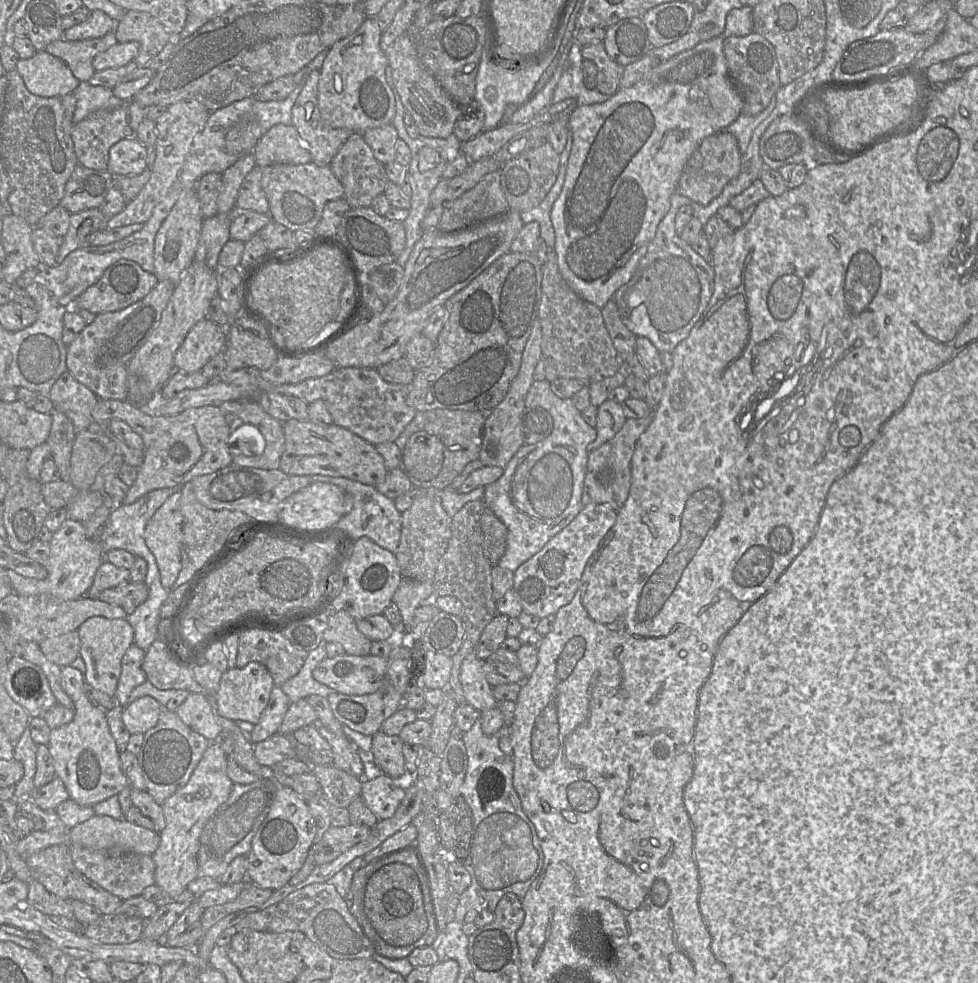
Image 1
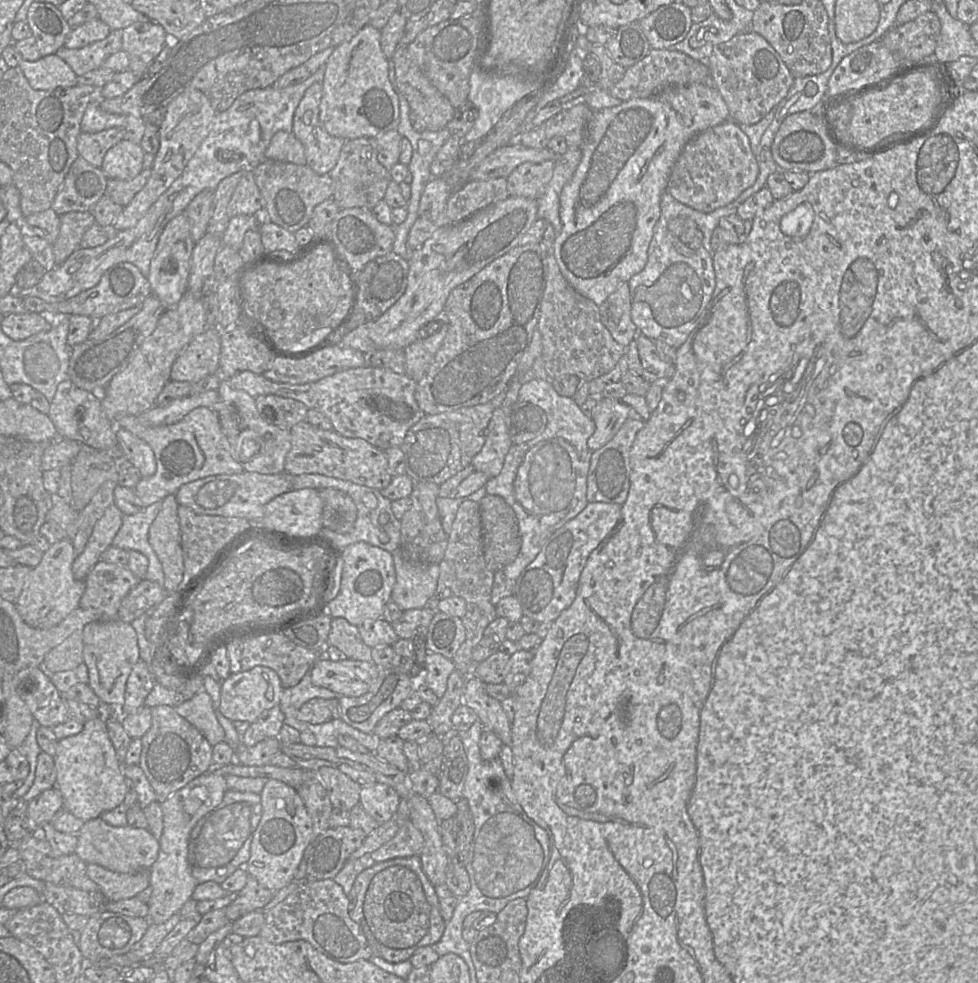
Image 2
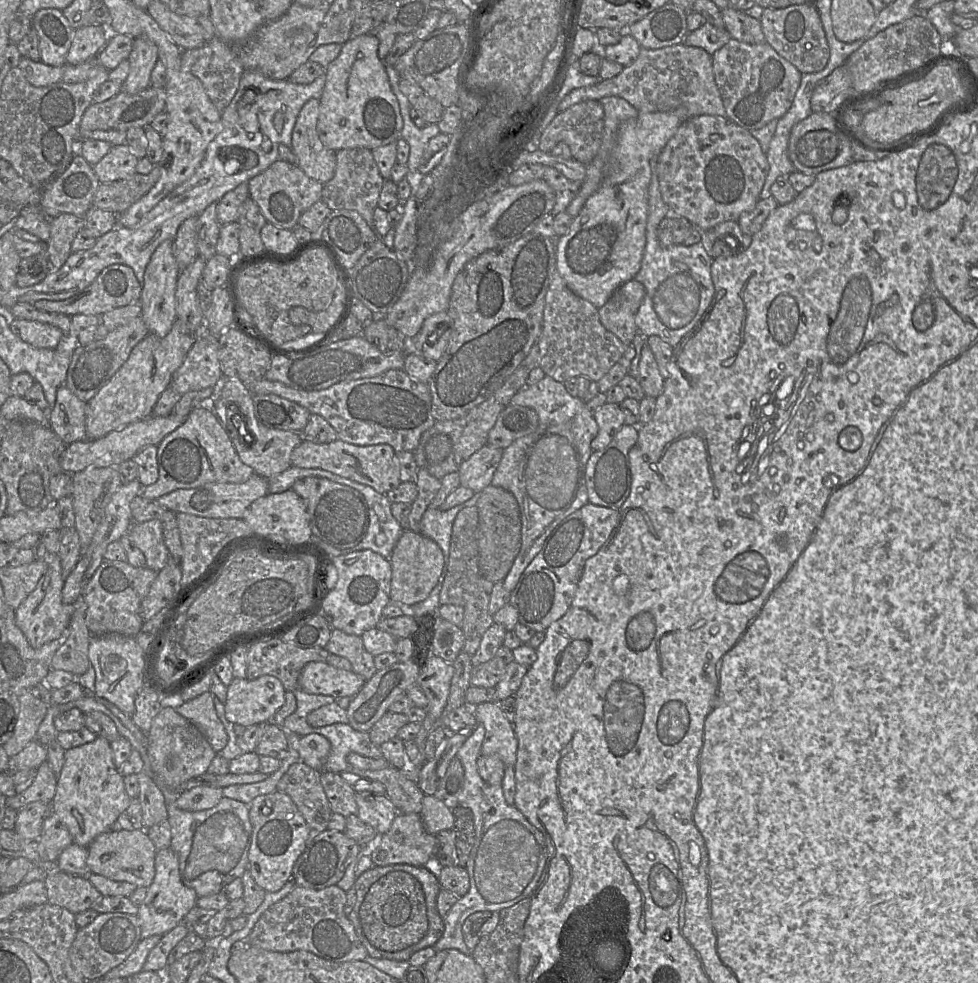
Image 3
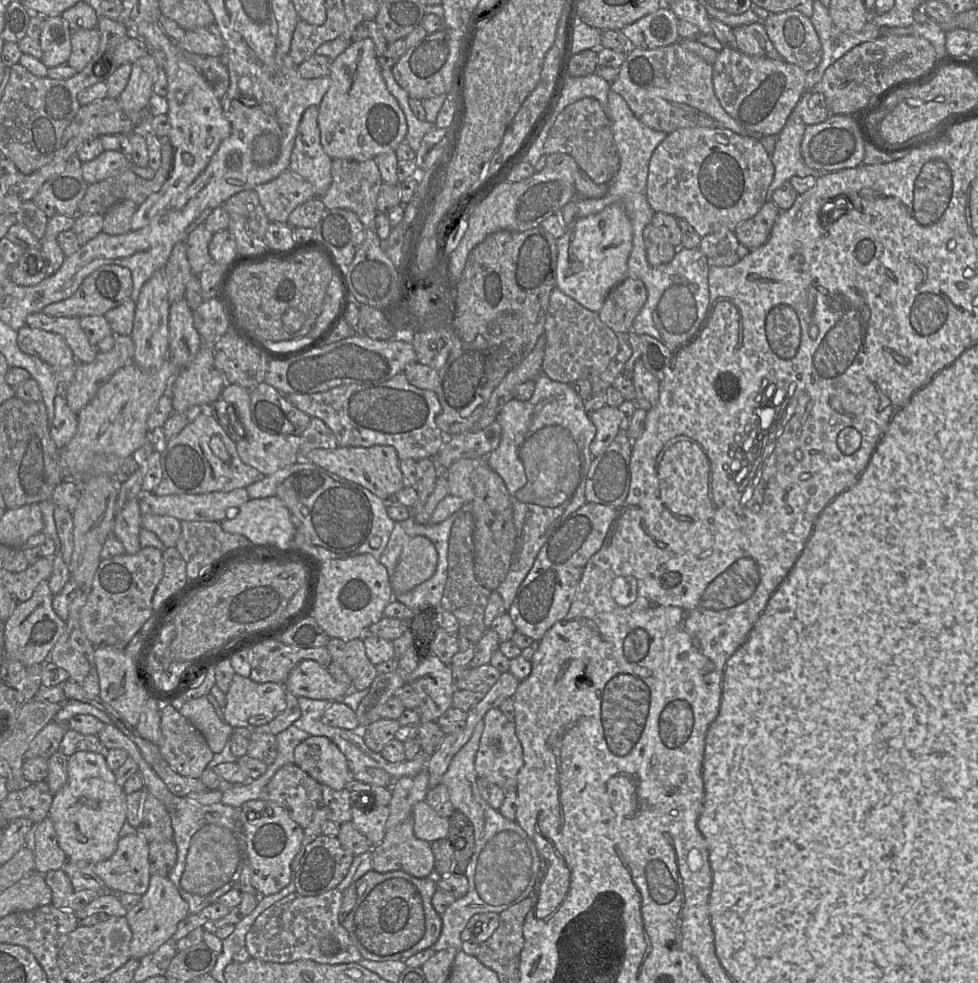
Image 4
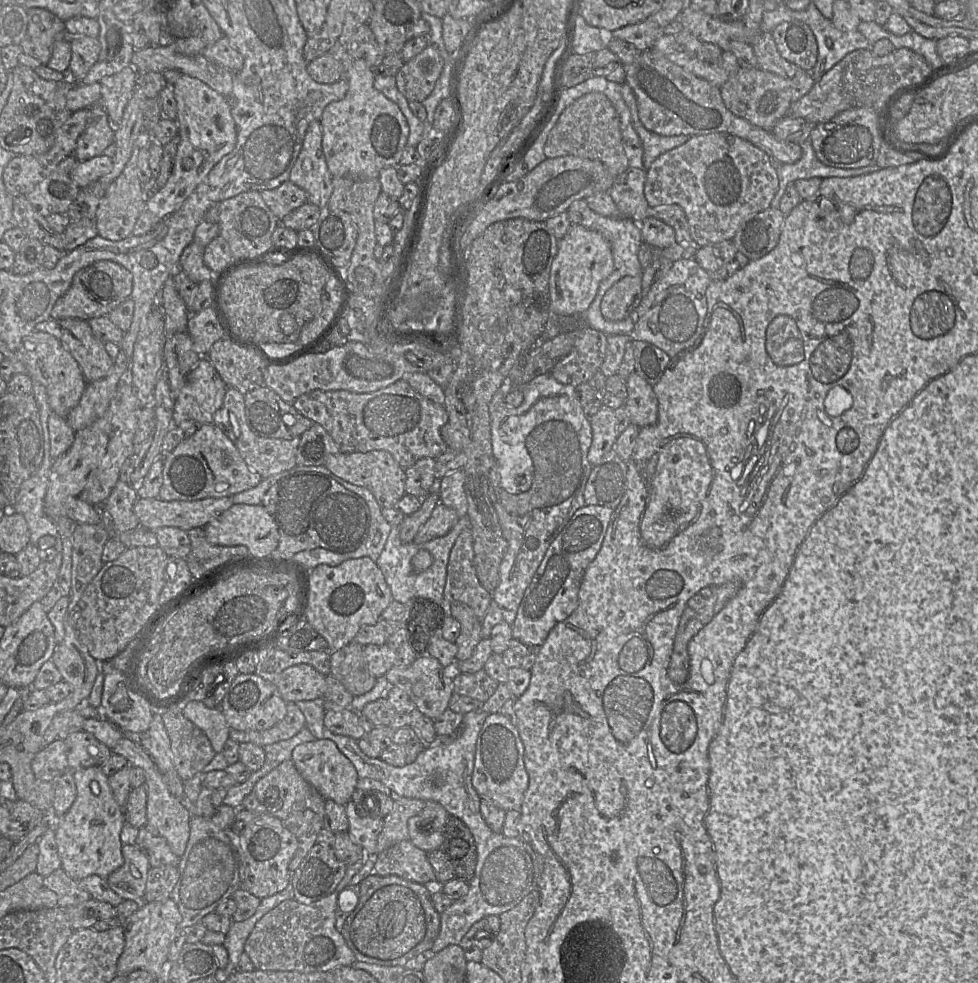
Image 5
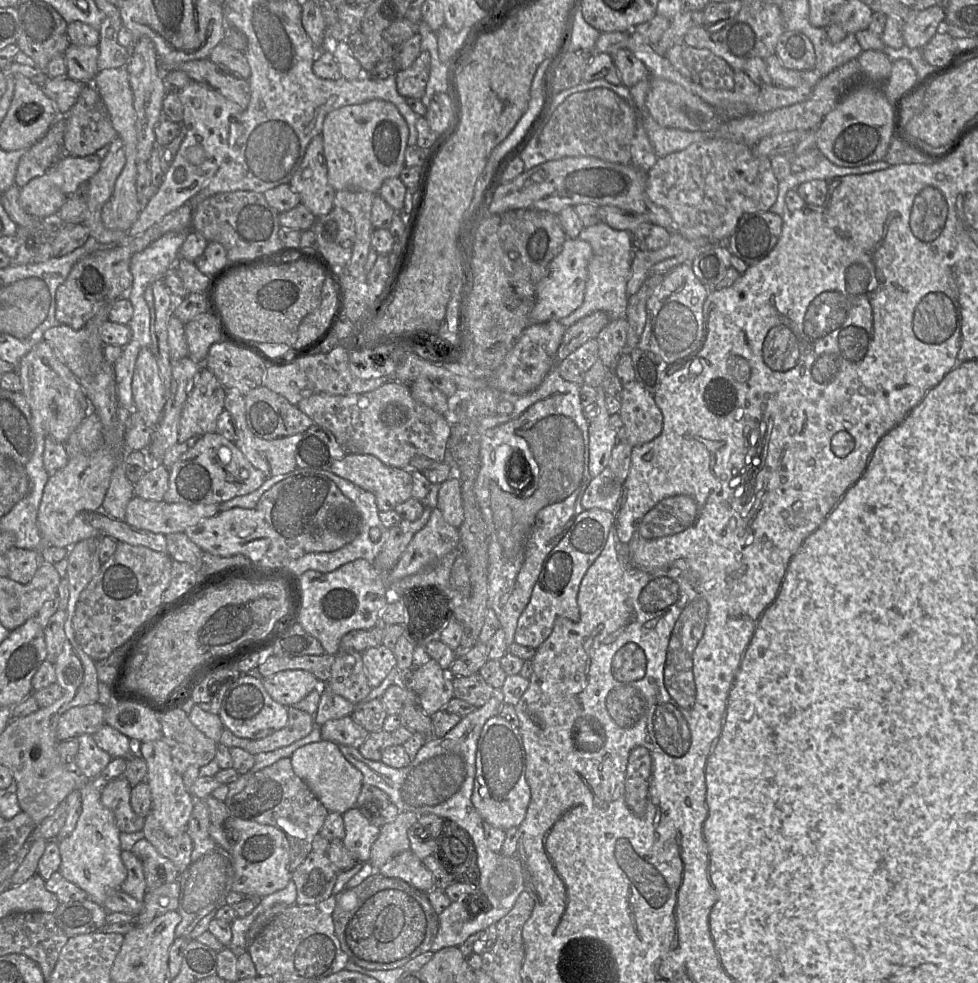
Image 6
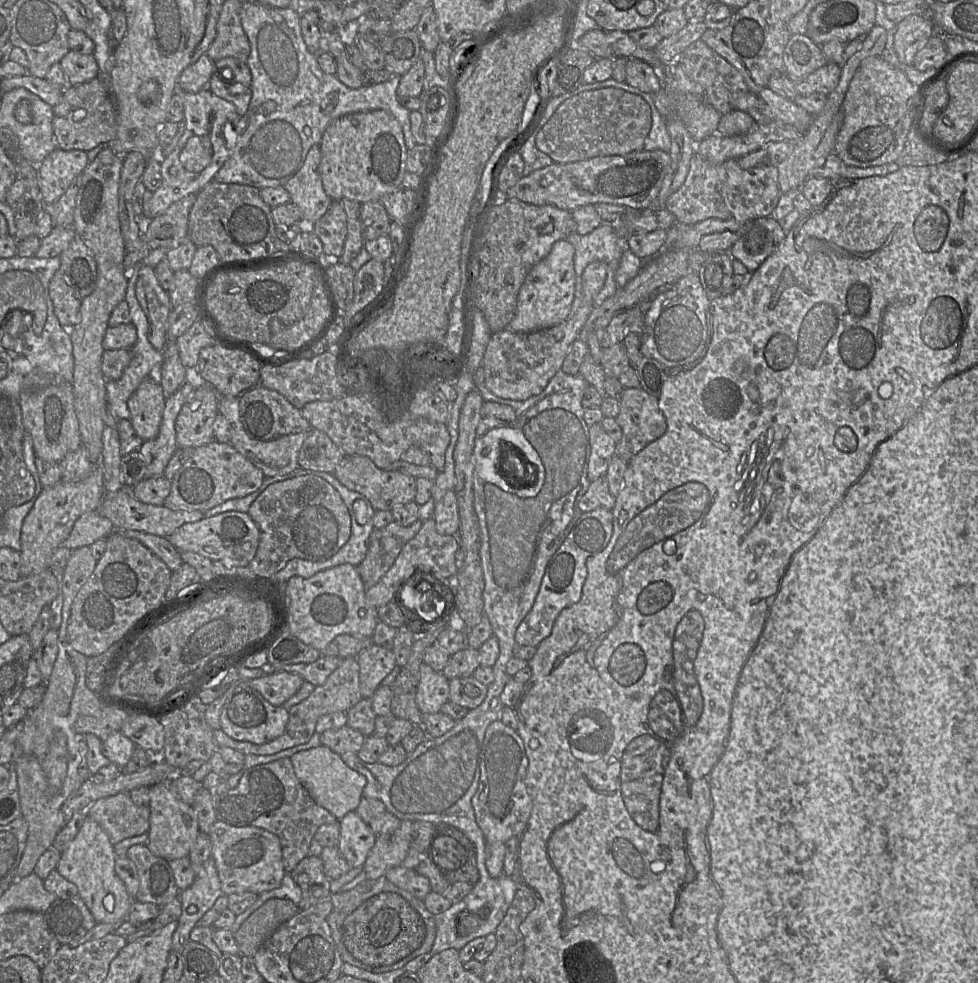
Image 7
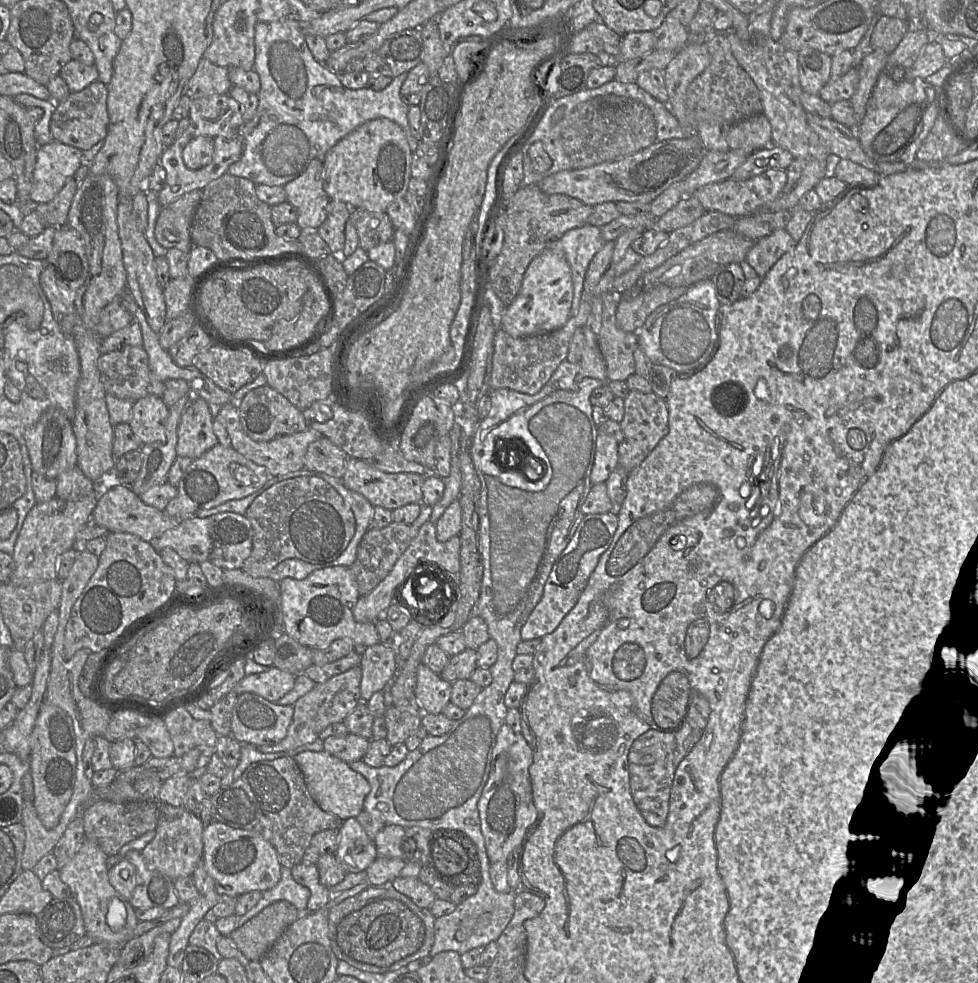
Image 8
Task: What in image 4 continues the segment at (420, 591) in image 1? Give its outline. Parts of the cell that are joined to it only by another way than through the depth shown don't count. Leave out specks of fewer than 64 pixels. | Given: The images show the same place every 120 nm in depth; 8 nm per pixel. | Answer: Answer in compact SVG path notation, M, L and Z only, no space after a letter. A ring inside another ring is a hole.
M414 536L403 547L391 577L394 593L406 593L433 576L438 563L438 552L425 536Z

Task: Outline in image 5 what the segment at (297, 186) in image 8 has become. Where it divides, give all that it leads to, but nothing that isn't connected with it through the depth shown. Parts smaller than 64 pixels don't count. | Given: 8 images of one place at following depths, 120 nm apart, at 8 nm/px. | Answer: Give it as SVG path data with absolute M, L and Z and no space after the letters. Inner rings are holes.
M313 121L307 128L289 181L306 192L307 202L325 209L333 192L332 178L322 150L320 121Z

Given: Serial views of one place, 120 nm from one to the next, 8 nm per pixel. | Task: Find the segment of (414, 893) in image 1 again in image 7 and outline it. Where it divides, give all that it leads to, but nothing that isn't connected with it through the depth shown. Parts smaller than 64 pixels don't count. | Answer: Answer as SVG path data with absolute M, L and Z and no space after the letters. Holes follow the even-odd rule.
M394 892L375 895L344 921L342 941L353 957L365 965L392 965L419 949L426 936L426 925L420 913L409 901Z

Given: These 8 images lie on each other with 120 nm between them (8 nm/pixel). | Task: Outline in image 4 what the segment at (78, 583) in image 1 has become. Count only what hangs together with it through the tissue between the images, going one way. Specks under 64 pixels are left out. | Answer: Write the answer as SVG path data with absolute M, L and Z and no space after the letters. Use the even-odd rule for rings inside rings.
M43 580L35 588L30 599L16 606L3 624L3 651L6 656L27 666L50 661L50 651L65 630L65 621L53 610L53 597L48 580Z

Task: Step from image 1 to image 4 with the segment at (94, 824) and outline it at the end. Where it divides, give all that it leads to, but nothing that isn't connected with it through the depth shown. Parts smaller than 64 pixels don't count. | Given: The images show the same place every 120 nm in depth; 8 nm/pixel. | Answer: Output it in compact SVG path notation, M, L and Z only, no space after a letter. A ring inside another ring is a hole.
M138 833L118 840L115 853L107 860L93 865L93 871L115 894L146 893L151 878L149 842Z

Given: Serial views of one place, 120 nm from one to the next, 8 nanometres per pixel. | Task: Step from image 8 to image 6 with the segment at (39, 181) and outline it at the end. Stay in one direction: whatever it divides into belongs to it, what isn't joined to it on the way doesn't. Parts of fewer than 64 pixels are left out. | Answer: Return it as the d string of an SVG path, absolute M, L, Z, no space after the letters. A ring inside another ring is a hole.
M62 155L52 166L52 180L69 196L82 183L88 183L100 169L101 159L96 155L85 157L72 157Z

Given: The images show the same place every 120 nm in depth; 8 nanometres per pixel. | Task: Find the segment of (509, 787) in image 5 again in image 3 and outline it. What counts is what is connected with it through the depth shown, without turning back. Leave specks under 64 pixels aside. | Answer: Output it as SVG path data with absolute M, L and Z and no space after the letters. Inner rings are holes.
M483 702L473 707L474 714L485 729L482 755L498 756L505 767L514 767L518 740L513 724L507 719L498 702Z

